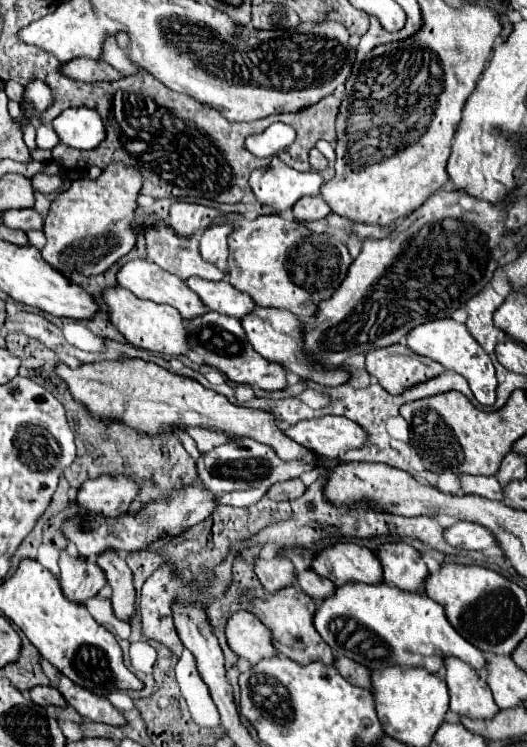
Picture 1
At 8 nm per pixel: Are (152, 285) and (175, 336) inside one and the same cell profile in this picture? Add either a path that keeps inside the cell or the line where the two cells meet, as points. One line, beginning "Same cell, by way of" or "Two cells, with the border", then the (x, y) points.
Two cells, with the border (119, 286), (131, 291), (138, 299), (154, 301), (154, 303), (174, 307), (174, 309), (180, 312), (185, 321)

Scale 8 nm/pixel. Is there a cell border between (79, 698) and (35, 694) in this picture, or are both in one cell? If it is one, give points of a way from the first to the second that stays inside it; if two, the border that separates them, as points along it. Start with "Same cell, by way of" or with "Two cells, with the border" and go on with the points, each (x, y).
Two cells, with the border (55, 685), (60, 690), (60, 693), (62, 693), (62, 695), (64, 696), (64, 699), (66, 699), (66, 701), (68, 702), (68, 705)

